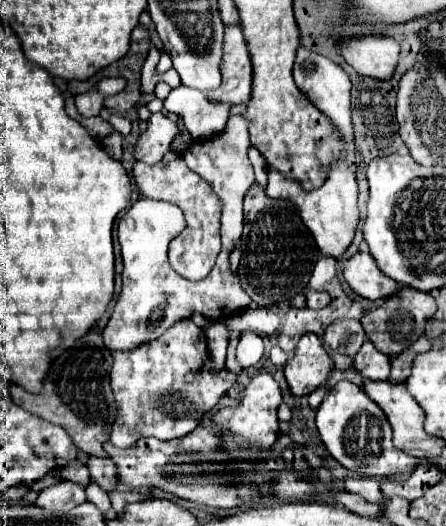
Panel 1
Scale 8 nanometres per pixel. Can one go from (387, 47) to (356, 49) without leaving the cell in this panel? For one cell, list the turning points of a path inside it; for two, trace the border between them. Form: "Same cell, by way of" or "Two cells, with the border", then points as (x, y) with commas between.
Same cell, by way of (372, 47)

